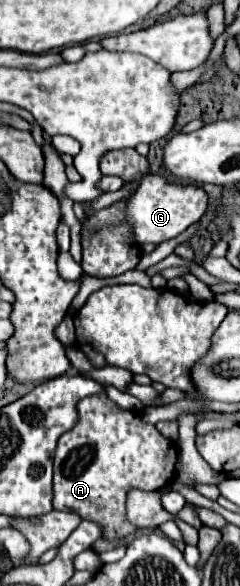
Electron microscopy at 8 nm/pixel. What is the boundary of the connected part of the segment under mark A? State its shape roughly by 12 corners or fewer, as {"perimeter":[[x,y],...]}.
{"perimeter":[[108,395],[58,439],[54,509],[120,541],[130,489],[172,481],[176,445]]}

